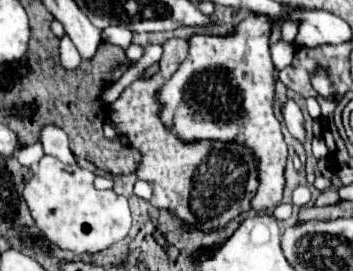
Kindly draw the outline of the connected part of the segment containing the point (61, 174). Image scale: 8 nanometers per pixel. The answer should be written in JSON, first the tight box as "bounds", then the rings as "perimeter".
{"bounds":[23,155,131,253],"perimeter":[[[45,155],[39,161],[35,175],[27,181],[23,189],[23,199],[29,211],[43,231],[43,235],[61,249],[83,253],[99,253],[123,239],[131,229],[131,213],[127,199],[115,191],[97,191],[93,187],[95,175],[77,163],[65,165],[55,157]]]}

